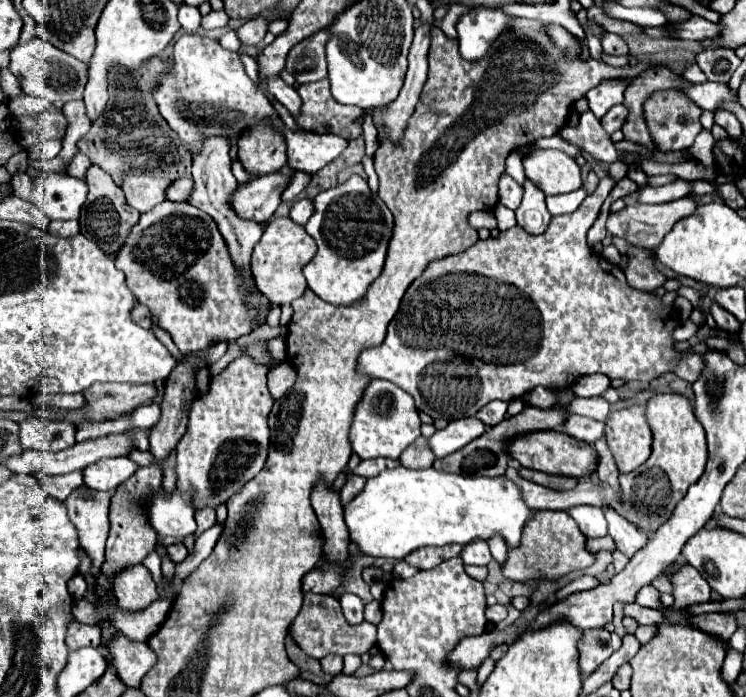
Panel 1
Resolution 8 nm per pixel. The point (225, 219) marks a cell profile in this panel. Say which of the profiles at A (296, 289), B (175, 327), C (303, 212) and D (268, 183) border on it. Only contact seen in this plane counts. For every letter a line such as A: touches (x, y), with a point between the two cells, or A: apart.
A: touches (252, 253)
B: touches (222, 236)
C: apart
D: touches (236, 213)

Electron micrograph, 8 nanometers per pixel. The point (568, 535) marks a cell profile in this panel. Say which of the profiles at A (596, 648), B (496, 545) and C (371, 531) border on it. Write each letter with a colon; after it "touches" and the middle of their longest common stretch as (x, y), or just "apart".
A: apart
B: touches (506, 556)
C: touches (521, 532)

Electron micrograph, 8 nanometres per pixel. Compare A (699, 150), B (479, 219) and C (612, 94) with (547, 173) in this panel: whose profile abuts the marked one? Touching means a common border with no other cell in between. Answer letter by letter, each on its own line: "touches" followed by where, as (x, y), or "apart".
A: apart
B: apart
C: apart

